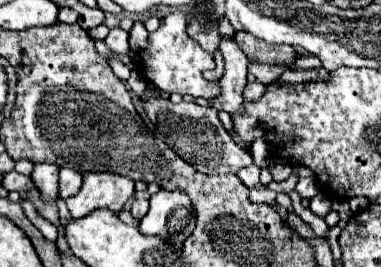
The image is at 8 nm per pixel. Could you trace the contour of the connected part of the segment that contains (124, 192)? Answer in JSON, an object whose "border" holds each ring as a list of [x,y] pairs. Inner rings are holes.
{"border":[[[89,173],[83,175],[81,191],[67,199],[67,209],[73,219],[81,219],[101,207],[119,213],[133,193],[135,185],[131,179],[113,173]]]}

